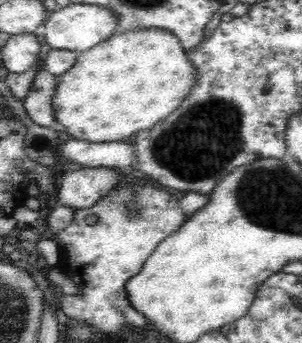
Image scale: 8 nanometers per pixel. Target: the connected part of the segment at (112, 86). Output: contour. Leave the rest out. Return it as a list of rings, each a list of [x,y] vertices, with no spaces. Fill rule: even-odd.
[[[162,28],[118,31],[94,47],[84,50],[72,69],[59,76],[60,81],[52,97],[58,131],[66,129],[76,139],[102,143],[132,137],[136,132],[154,127],[166,115],[174,113],[196,85],[198,70],[186,52],[176,34]]]

